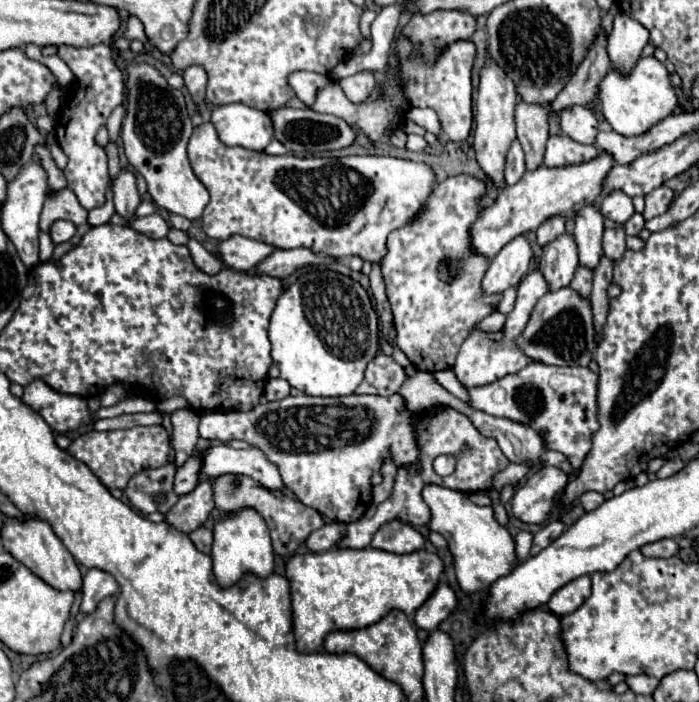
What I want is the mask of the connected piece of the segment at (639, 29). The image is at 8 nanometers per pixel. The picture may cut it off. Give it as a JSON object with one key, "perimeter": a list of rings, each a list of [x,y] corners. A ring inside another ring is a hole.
{"perimeter":[[[619,14],[613,22],[613,30],[609,34],[609,58],[615,68],[631,68],[635,60],[639,60],[643,46],[649,42],[649,32],[643,24],[633,20],[627,14]]]}

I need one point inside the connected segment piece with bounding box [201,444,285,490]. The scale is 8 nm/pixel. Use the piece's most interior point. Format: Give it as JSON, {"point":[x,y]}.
{"point":[218,460]}

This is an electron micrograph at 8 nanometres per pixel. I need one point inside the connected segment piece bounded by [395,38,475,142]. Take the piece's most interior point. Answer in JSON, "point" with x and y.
{"point":[445,87]}

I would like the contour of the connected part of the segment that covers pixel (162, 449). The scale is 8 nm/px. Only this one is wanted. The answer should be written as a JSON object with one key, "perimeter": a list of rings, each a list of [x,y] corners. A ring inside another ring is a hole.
{"perimeter":[[[135,426],[127,430],[109,430],[97,432],[91,430],[77,440],[71,442],[69,454],[75,456],[79,462],[87,464],[87,468],[101,480],[105,488],[119,488],[125,490],[129,478],[147,468],[147,464],[163,464],[169,460],[169,436],[163,426]]]}

